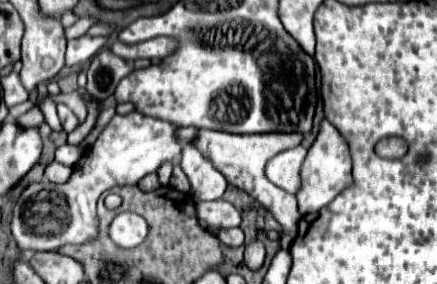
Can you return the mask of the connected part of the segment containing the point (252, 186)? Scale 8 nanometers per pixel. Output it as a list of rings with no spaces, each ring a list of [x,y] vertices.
[[[200,129],[200,135],[196,139],[196,145],[216,163],[216,169],[224,173],[230,185],[240,187],[248,195],[252,195],[264,209],[272,211],[274,219],[280,223],[283,231],[281,248],[288,250],[298,233],[300,213],[296,196],[291,196],[283,189],[278,189],[274,183],[268,181],[264,169],[272,157],[278,153],[284,153],[288,149],[294,149],[302,143],[302,133],[256,133],[256,135],[234,135],[224,131],[212,131],[212,129]]]

